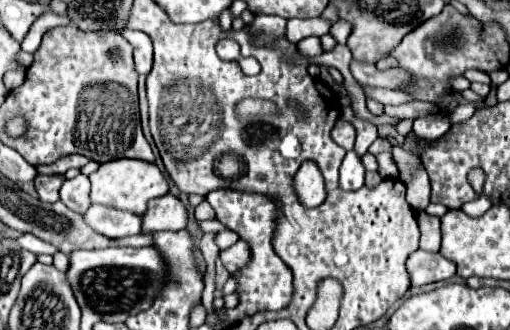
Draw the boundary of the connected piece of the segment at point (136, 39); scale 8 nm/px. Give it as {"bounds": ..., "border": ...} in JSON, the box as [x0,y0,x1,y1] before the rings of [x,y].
{"bounds":[123,29,153,75],"border":[[[125,29],[123,37],[133,45],[133,57],[135,57],[135,69],[141,75],[147,75],[149,69],[153,67],[153,43],[151,39],[141,33],[141,31],[133,31],[133,29]]]}

